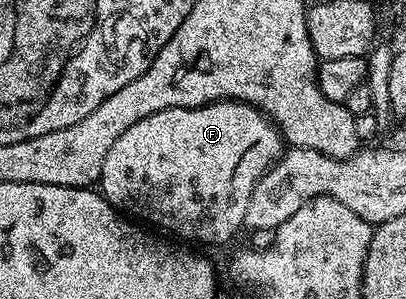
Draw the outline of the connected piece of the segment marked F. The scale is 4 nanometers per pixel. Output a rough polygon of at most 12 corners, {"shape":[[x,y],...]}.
{"shape":[[242,100],[158,110],[98,191],[181,241],[224,244],[286,144]]}

